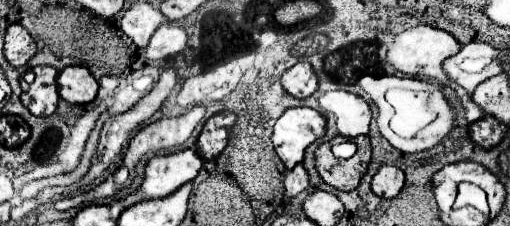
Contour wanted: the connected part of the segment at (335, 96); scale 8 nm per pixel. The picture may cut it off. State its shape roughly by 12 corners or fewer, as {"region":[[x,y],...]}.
{"region":[[348,91],[318,97],[336,117],[340,135],[368,133],[372,113],[362,97]]}

